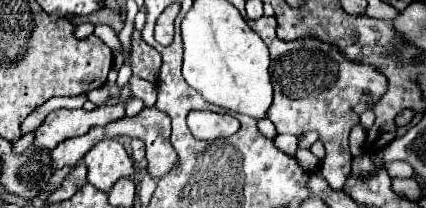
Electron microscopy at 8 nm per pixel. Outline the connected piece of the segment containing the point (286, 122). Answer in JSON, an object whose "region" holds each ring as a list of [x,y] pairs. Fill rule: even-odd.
{"region":[[[261,17],[257,21],[247,19],[247,25],[251,25],[251,29],[265,41],[265,45],[269,47],[269,55],[271,55],[271,83],[275,89],[275,101],[271,105],[271,113],[269,119],[275,125],[275,129],[279,133],[289,133],[289,135],[303,135],[307,131],[317,131],[319,139],[325,145],[325,159],[321,163],[321,177],[329,181],[333,191],[341,191],[349,171],[351,171],[351,153],[349,153],[349,131],[353,125],[359,123],[359,115],[353,113],[353,105],[357,105],[363,97],[363,91],[371,91],[371,101],[377,101],[385,91],[387,91],[387,79],[383,77],[383,73],[379,73],[375,67],[371,65],[361,65],[361,63],[353,63],[349,59],[345,59],[345,55],[331,43],[321,43],[315,37],[301,37],[295,39],[291,43],[279,41],[275,35],[277,29],[277,21],[275,17]]]}

